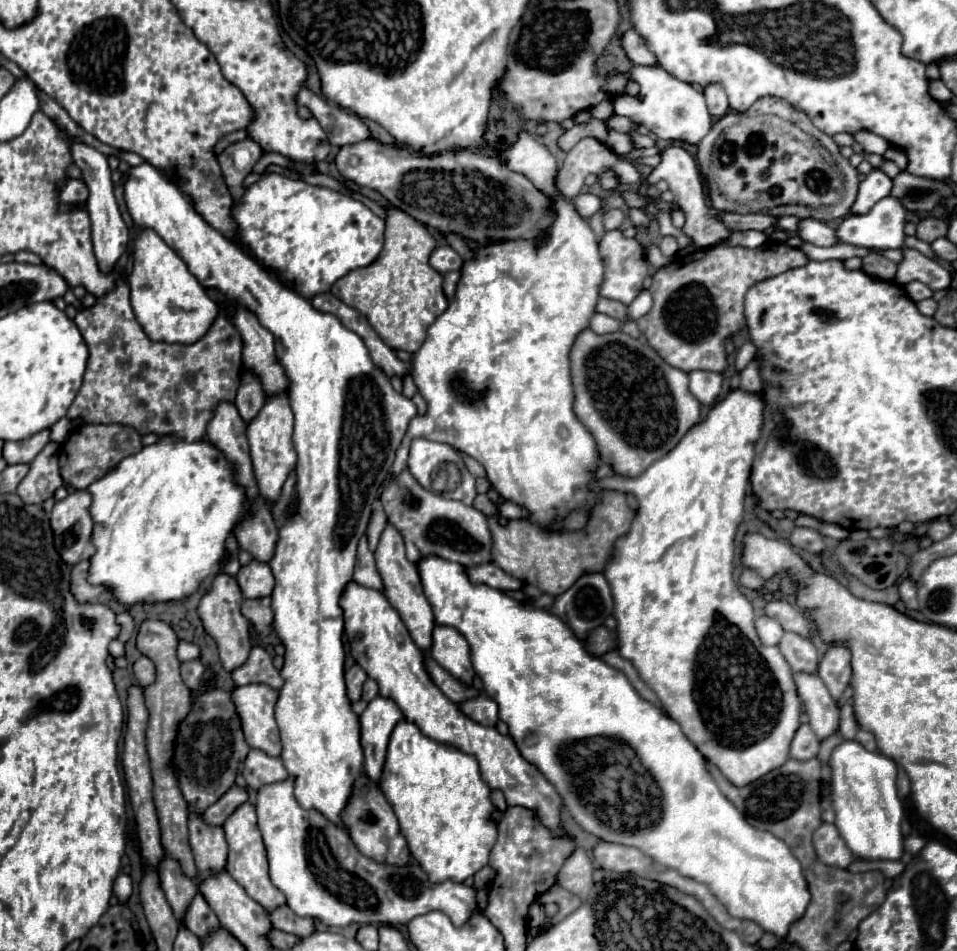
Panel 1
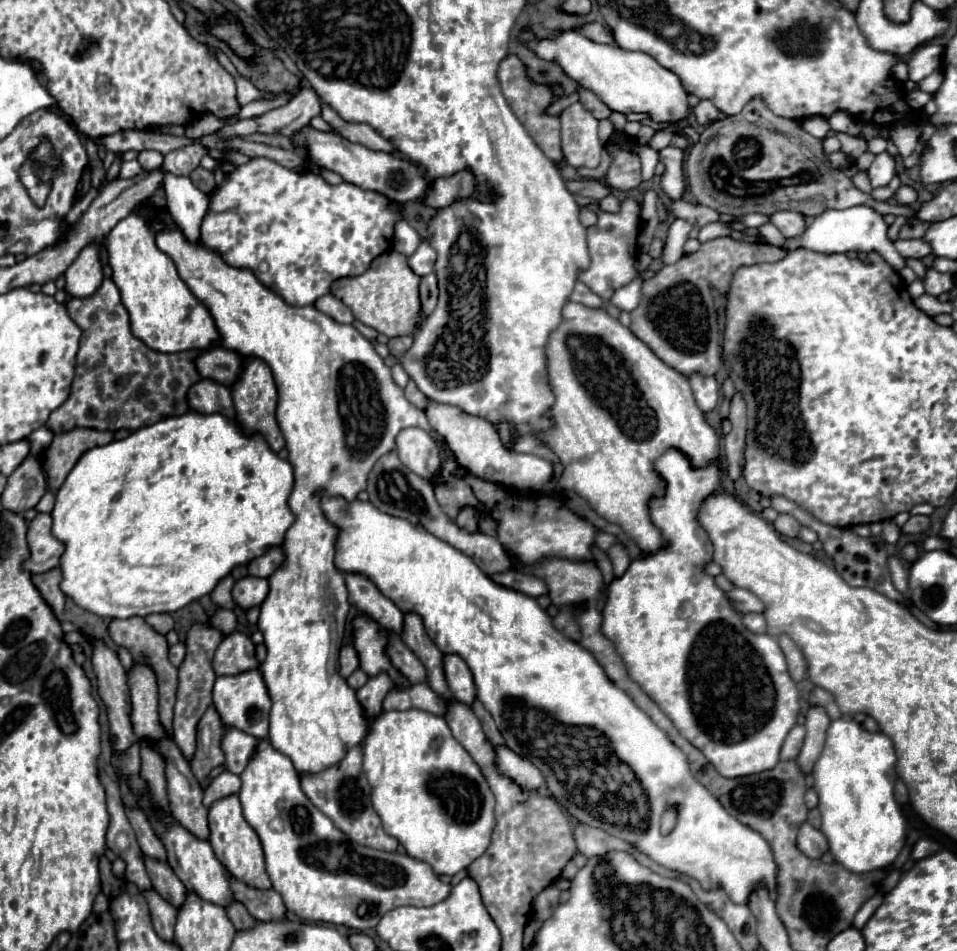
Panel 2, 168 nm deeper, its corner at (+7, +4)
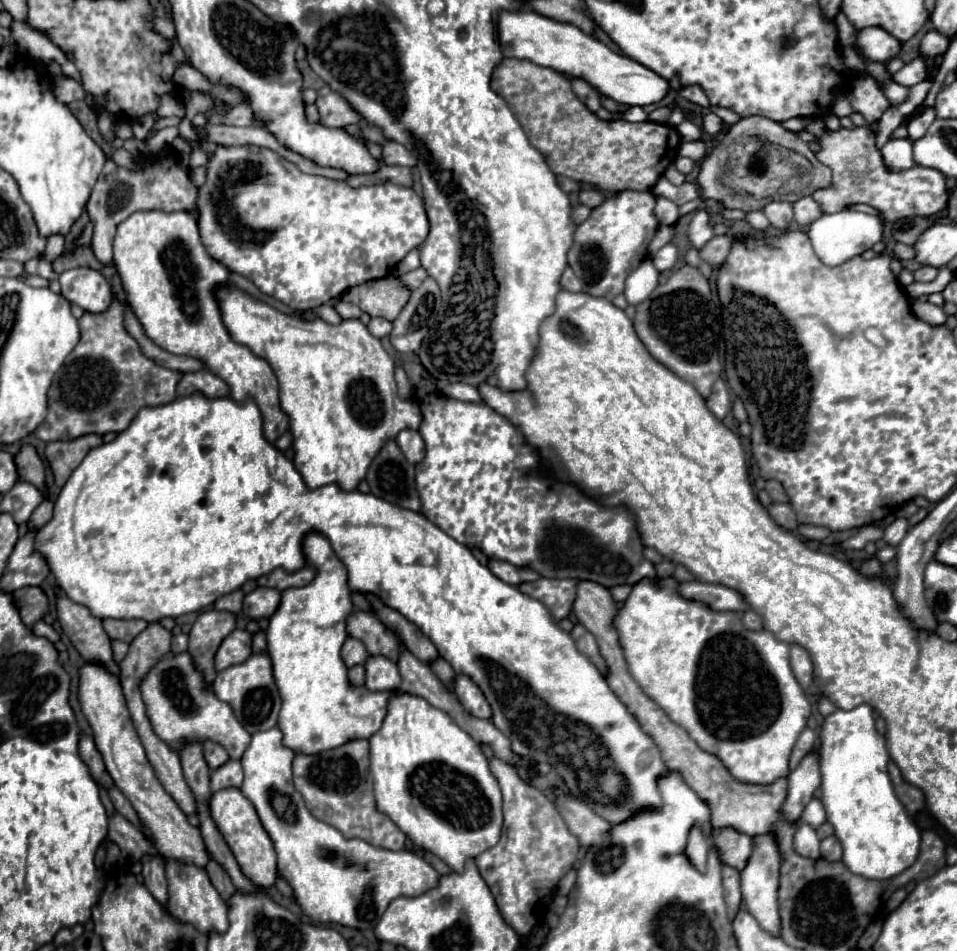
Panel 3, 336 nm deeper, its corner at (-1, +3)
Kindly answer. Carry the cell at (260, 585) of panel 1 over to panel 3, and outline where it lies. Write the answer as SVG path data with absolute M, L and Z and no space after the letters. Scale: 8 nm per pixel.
M258 587L244 597L242 613L252 619L270 617L276 611L278 603L280 603L280 591L272 587Z

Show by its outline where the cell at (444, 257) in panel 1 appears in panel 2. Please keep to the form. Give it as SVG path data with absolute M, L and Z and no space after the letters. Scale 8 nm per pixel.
M424 240L418 250L408 258L408 266L414 274L418 276L426 276L430 272L434 272L434 260L436 260L436 252L432 250L432 246L428 246L428 242Z

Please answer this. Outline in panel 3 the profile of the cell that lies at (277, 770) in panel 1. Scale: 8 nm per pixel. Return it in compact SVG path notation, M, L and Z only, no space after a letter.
M188 653L164 655L142 679L140 691L156 735L176 751L182 747L184 741L212 739L228 751L230 759L240 759L244 755L252 735L238 723L228 703L216 699L212 691L204 691L202 675L194 669Z

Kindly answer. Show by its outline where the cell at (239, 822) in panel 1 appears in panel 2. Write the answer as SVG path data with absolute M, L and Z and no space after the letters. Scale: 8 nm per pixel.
M236 794L220 798L208 808L208 826L210 826L208 842L214 848L216 858L222 862L222 866L234 878L238 876L240 880L244 880L246 884L250 884L254 888L270 888L272 886L268 874L266 874L266 868L264 868L264 852L262 852L260 840L258 840L256 832L252 830L252 826L244 820L240 800Z

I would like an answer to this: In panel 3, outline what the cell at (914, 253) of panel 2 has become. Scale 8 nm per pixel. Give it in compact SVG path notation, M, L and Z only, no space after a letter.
M896 243L896 247L894 247L894 257L900 259L900 261L904 261L904 259L914 259L914 257L916 257L916 251L914 251L914 247L910 247L910 245Z

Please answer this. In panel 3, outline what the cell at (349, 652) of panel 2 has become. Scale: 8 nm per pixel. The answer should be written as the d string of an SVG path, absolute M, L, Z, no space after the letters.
M348 637L344 647L342 647L342 659L346 663L346 667L354 667L354 665L364 665L368 661L368 651L364 647L364 643L360 643L358 639Z

